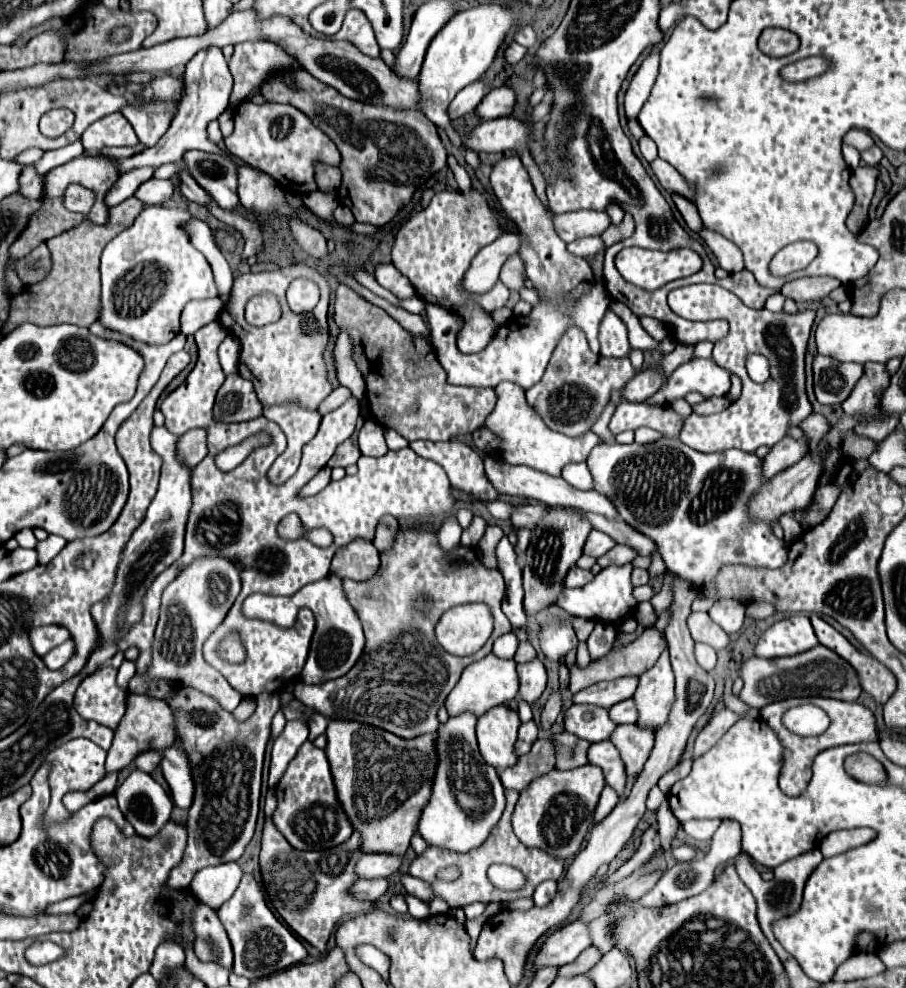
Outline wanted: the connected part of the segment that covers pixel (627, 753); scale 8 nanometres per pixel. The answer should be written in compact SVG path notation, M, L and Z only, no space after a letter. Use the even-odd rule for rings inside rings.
M622 724L610 736L614 746L622 752L628 774L638 774L644 768L652 748L654 748L654 730L642 728L638 724Z

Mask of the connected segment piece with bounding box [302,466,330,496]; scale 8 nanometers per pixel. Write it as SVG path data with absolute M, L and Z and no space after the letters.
M324 466L304 488L302 488L302 494L304 496L312 496L312 494L318 494L320 490L324 490L326 486L328 486L328 482L330 482L330 468L328 466Z

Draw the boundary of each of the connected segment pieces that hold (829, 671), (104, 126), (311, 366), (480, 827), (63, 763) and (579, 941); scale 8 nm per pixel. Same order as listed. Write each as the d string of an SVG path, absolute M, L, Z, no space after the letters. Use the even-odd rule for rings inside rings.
M822 644L788 658L754 656L742 664L740 676L744 680L744 688L738 694L738 698L752 708L762 708L774 700L792 696L826 696L854 702L862 694L862 686L854 668L844 658L840 658L836 652Z
M114 112L94 122L82 134L82 144L86 152L100 152L106 146L134 146L138 144L138 138L134 136L130 122L126 122L120 112Z
M306 264L278 268L272 272L268 272L268 270L246 272L234 280L232 300L224 306L218 319L220 322L224 320L224 328L230 330L240 340L242 352L240 352L238 372L242 378L246 378L254 384L254 390L262 404L280 404L286 400L298 400L300 404L306 404L306 408L318 408L318 404L334 390L334 386L328 382L328 370L326 370L326 362L324 362L324 350L330 340L328 304L330 304L328 278ZM296 276L312 278L320 286L320 292L322 292L320 302L308 314L296 314L286 304L286 288L290 286L290 282ZM262 292L276 294L280 308L282 308L282 318L274 324L256 328L245 321L244 313L248 300Z
M464 712L462 716L450 718L438 730L438 776L434 778L434 796L430 804L422 810L418 832L428 846L466 854L484 844L492 828L498 824L506 796L502 782L494 768L490 768L480 752L476 742L476 716Z
M84 738L64 742L52 754L46 756L46 764L50 764L48 784L52 790L52 802L50 802L50 808L46 810L48 820L60 822L60 820L66 820L70 816L70 812L62 806L62 796L66 792L74 792L74 790L88 790L98 780L102 780L104 778L104 760L106 760L106 752L102 748L98 748L98 744L84 740Z
M576 920L546 938L534 964L536 968L564 966L568 962L574 962L580 956L580 952L586 950L590 944L592 944L592 938L590 938L588 922Z

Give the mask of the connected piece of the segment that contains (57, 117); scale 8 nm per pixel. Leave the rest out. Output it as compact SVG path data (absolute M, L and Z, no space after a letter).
M66 108L50 110L40 120L40 132L46 138L58 138L72 128L72 112Z

